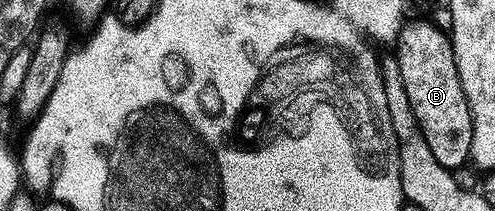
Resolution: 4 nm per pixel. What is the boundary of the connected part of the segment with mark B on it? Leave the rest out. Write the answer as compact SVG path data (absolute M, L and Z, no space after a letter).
M416 20L413 24L412 21L405 23L398 42L400 77L402 82L406 82L410 106L414 106L414 114L434 158L449 170L467 165L472 159L474 122L466 90L462 90L462 78L458 74L458 62L449 33L424 20Z

